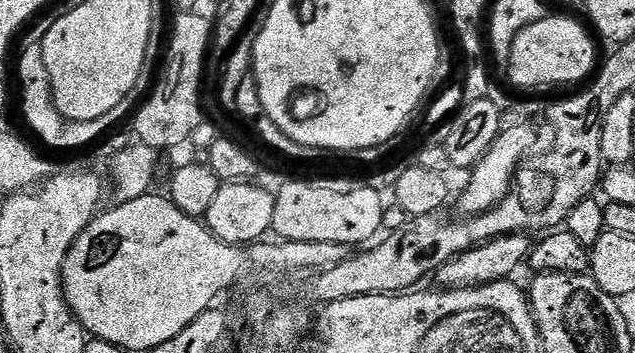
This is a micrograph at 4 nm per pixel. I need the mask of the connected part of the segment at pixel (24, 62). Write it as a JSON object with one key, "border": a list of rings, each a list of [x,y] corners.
{"border":[[[38,42],[31,43],[19,55],[19,91],[23,94],[23,119],[31,126],[31,131],[47,147],[56,147],[59,151],[71,151],[74,147],[87,147],[94,139],[99,139],[114,123],[119,123],[123,118],[130,116],[133,111],[130,102],[117,105],[105,117],[97,117],[97,121],[81,121],[72,123],[64,119],[57,109],[55,98],[51,92],[49,73],[45,69],[43,48]]]}

